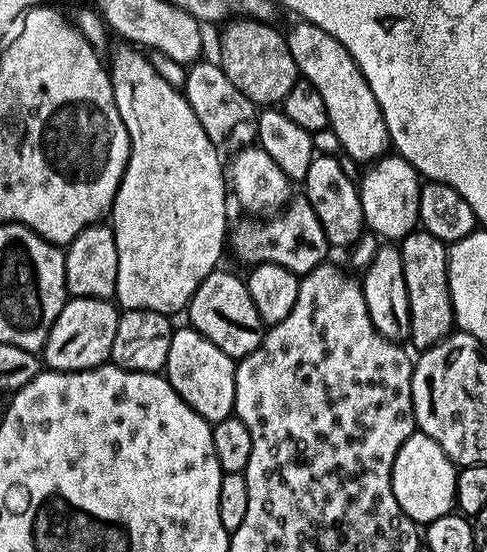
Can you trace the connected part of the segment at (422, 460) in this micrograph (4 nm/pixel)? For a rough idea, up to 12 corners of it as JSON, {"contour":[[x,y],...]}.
{"contour":[[425,432],[394,458],[394,499],[417,526],[456,508],[457,465]]}

